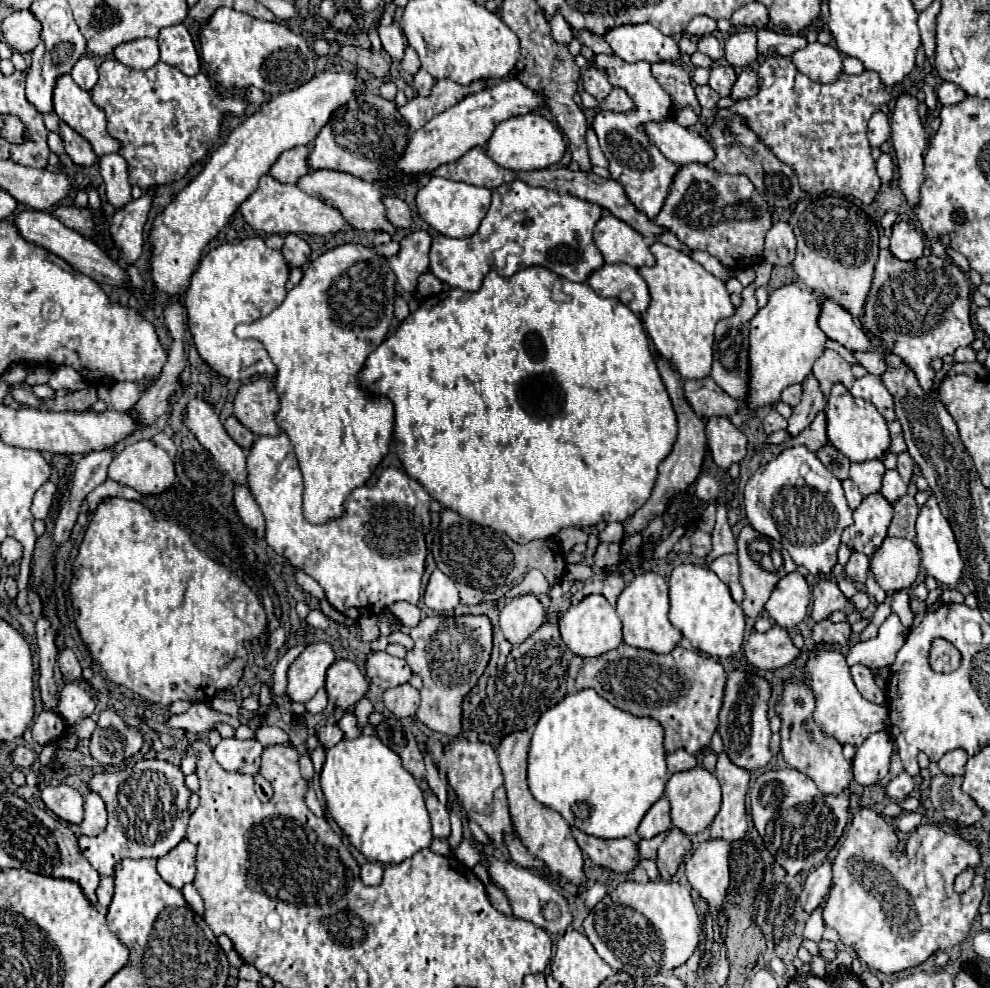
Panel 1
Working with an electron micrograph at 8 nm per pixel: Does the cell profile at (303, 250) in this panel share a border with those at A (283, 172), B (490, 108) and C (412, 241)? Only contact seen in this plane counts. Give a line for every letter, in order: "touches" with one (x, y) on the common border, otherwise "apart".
A: apart
B: apart
C: apart

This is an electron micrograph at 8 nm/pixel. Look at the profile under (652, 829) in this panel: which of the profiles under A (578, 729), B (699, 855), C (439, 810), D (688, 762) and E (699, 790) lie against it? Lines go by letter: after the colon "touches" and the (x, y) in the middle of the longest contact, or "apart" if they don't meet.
A: touches (645, 814)
B: apart
C: apart
D: apart
E: touches (670, 809)

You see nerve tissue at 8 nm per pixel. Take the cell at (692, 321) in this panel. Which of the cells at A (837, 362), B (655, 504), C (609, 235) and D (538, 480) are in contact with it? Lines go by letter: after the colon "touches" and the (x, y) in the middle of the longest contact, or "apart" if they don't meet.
A: apart
B: touches (671, 364)
C: touches (651, 254)
D: touches (646, 333)

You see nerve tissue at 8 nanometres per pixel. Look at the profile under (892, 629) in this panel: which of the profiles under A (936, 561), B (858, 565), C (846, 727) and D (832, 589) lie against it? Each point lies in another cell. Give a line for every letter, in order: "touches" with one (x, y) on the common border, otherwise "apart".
A: apart
B: apart
C: touches (846, 660)
D: apart

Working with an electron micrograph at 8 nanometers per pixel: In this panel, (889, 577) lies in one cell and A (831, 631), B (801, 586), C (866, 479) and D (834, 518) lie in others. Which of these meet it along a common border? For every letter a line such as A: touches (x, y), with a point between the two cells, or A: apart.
A: apart
B: apart
C: apart
D: apart

